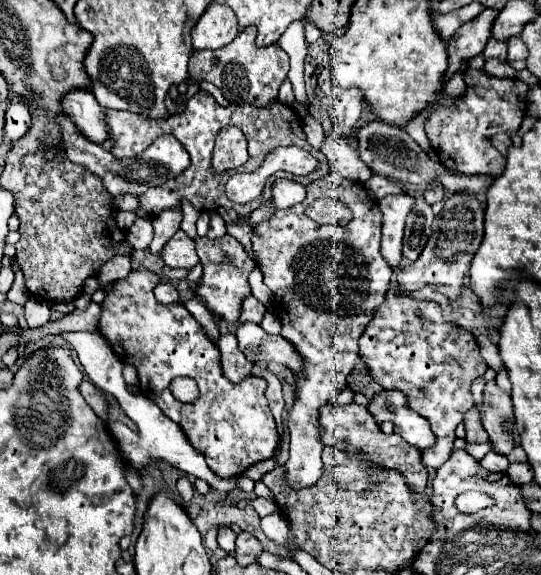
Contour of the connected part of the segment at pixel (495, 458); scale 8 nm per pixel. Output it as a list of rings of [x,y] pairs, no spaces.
[[[491,450],[483,457],[480,464],[490,472],[505,473],[510,463],[506,456],[498,455]]]

